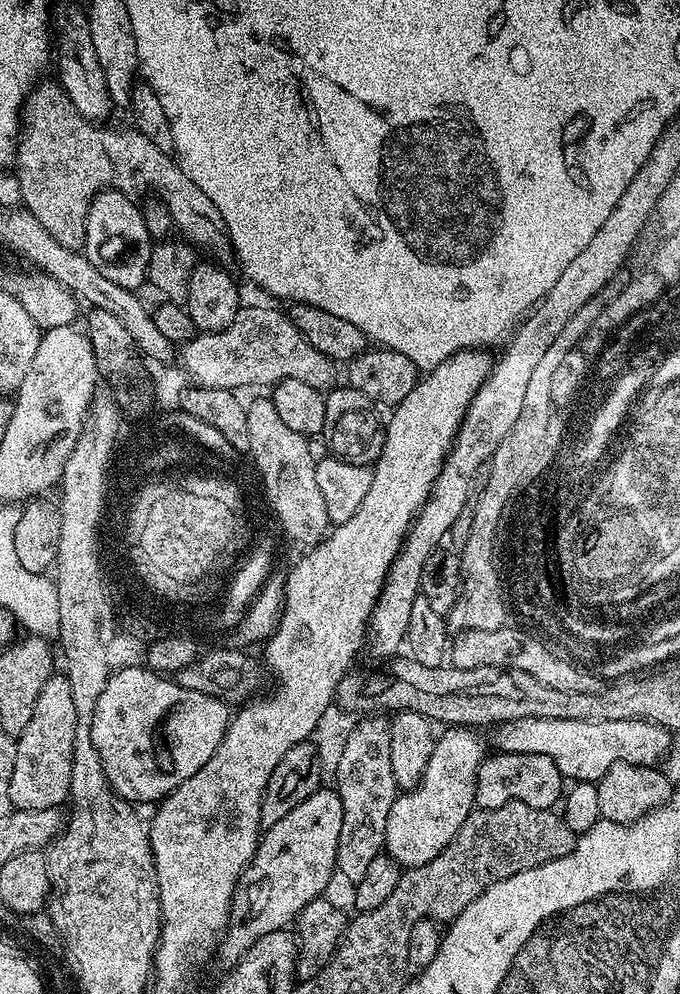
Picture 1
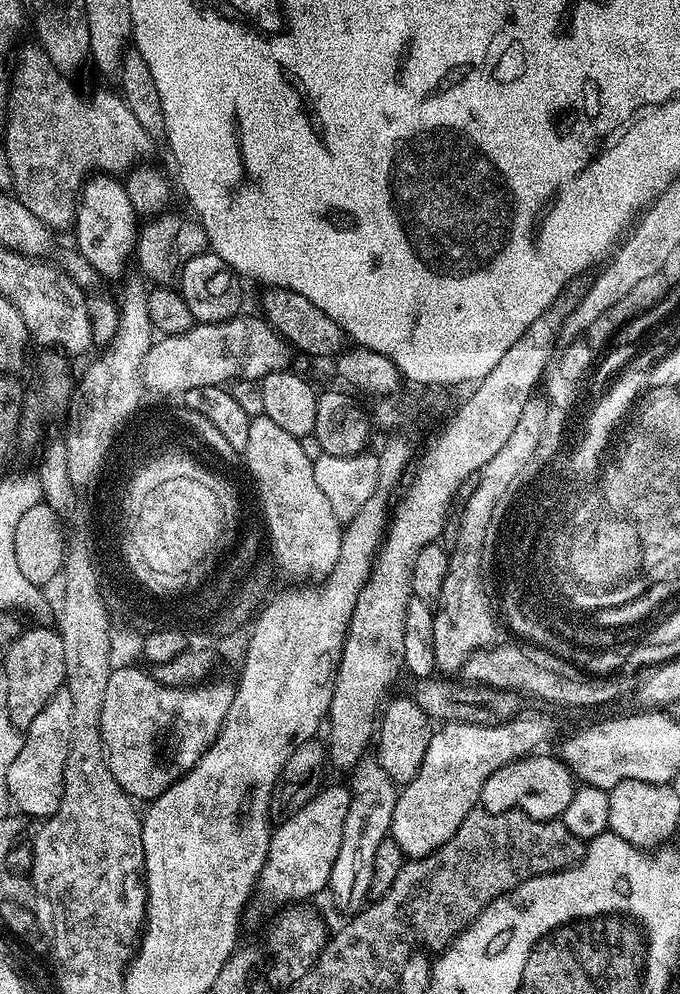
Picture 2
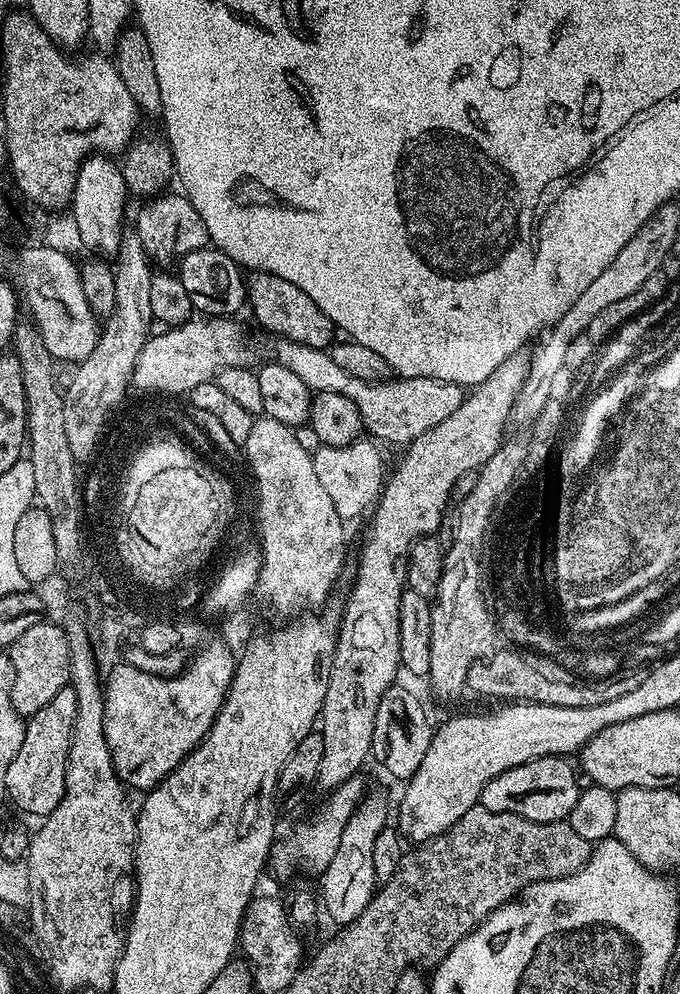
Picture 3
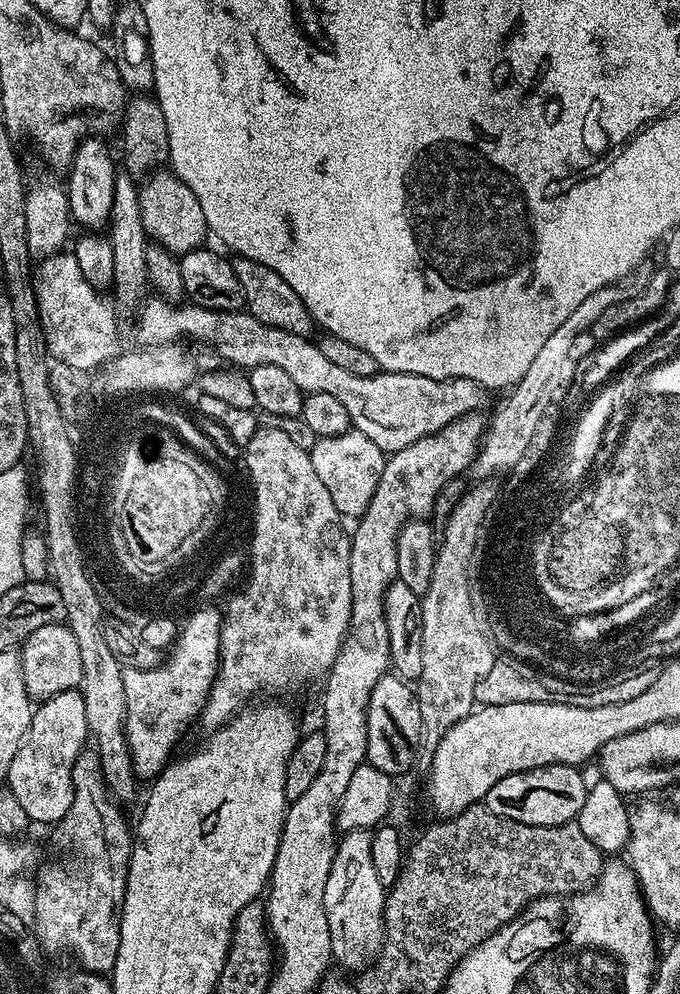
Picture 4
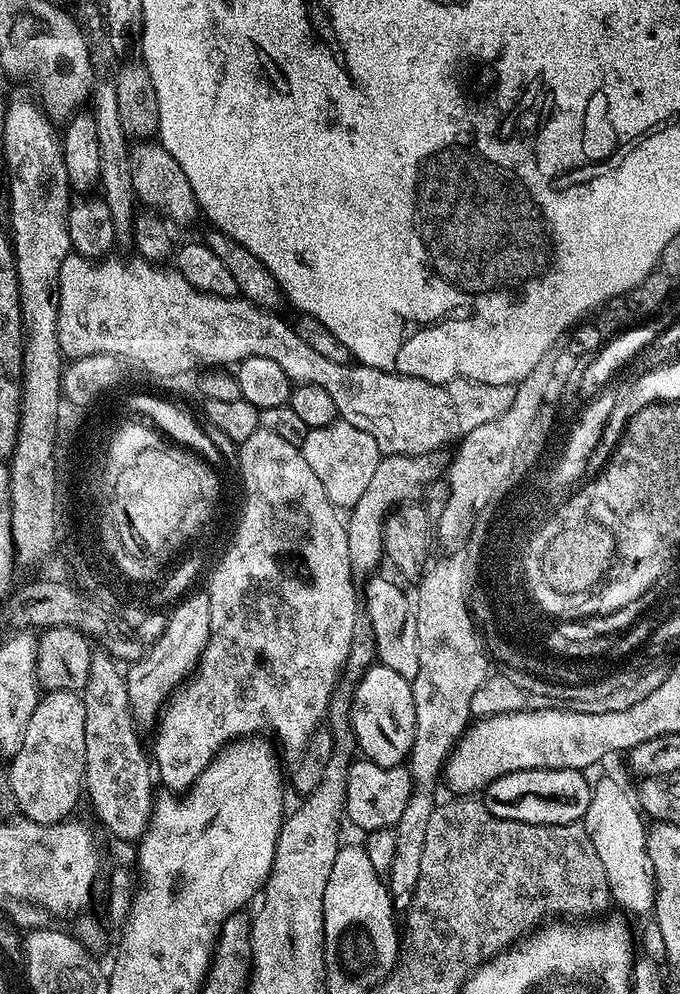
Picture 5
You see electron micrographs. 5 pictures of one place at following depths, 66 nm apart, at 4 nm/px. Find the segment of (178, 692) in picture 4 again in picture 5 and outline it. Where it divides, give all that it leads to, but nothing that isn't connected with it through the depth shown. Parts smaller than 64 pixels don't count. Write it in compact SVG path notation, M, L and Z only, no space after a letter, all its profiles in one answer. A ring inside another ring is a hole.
M199 590L185 595L171 611L167 613L168 625L162 636L147 645L143 658L129 663L124 672L132 717L140 726L155 725L168 697L192 675L210 634L208 604Z

